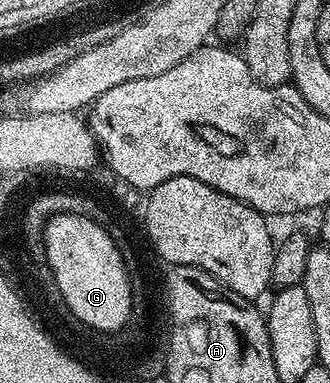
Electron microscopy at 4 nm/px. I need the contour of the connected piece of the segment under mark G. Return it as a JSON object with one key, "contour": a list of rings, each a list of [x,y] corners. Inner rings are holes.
{"contour":[[[63,212],[46,221],[41,232],[41,239],[45,242],[47,264],[52,268],[57,290],[60,291],[60,296],[64,300],[64,306],[68,307],[85,326],[95,328],[99,332],[115,334],[127,328],[133,291],[131,277],[127,271],[126,262],[119,252],[119,245],[115,244],[113,237],[98,219]]]}

